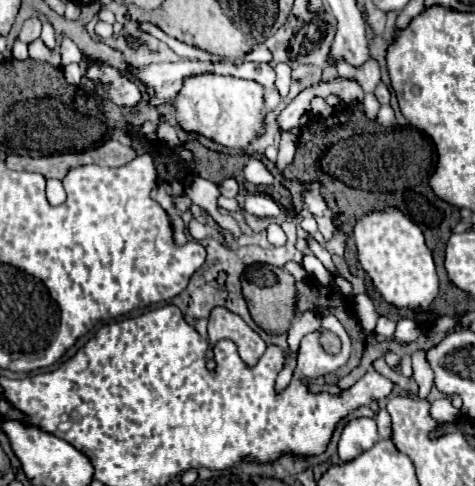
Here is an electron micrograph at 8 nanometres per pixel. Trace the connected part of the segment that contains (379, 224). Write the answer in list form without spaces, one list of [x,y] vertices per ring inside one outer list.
[[[396,210],[370,212],[356,222],[352,236],[358,248],[358,262],[388,304],[408,310],[432,304],[438,294],[438,274],[418,224]]]

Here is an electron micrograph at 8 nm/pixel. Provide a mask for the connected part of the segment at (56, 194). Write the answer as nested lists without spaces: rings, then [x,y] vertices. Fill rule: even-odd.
[[[48,180],[46,182],[46,196],[48,196],[48,202],[52,206],[58,206],[66,200],[66,192],[64,192],[64,186],[60,180]]]

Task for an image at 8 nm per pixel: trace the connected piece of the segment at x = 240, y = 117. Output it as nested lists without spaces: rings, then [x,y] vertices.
[[[200,74],[184,82],[184,88],[174,100],[176,124],[184,130],[198,132],[206,138],[216,140],[222,146],[246,148],[252,138],[264,134],[264,88],[254,80],[240,80],[232,76]]]

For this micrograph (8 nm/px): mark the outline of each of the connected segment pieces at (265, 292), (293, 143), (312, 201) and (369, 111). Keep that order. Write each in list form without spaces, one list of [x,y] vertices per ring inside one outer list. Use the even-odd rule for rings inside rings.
[[[266,264],[266,268],[264,266],[250,266],[250,268],[246,268],[246,272],[242,276],[242,292],[246,298],[248,310],[252,314],[252,320],[262,330],[266,330],[270,334],[288,332],[292,318],[296,316],[296,280],[292,278],[292,274],[288,274],[282,268],[268,266],[268,264]],[[264,278],[266,278],[266,288],[264,288]]]
[[[284,132],[284,134],[282,134],[282,140],[280,140],[278,160],[276,160],[278,170],[284,170],[284,168],[290,164],[292,156],[296,154],[296,146],[298,146],[298,138],[296,138],[296,136],[292,136],[290,132]]]
[[[306,184],[306,190],[304,190],[304,204],[308,206],[308,210],[310,210],[314,216],[322,216],[322,214],[328,210],[326,200],[324,200],[314,188],[308,188],[308,184]]]
[[[366,94],[366,98],[363,100],[363,106],[365,108],[366,116],[370,120],[375,120],[380,109],[380,102],[376,100],[376,96],[374,96],[374,94]]]

